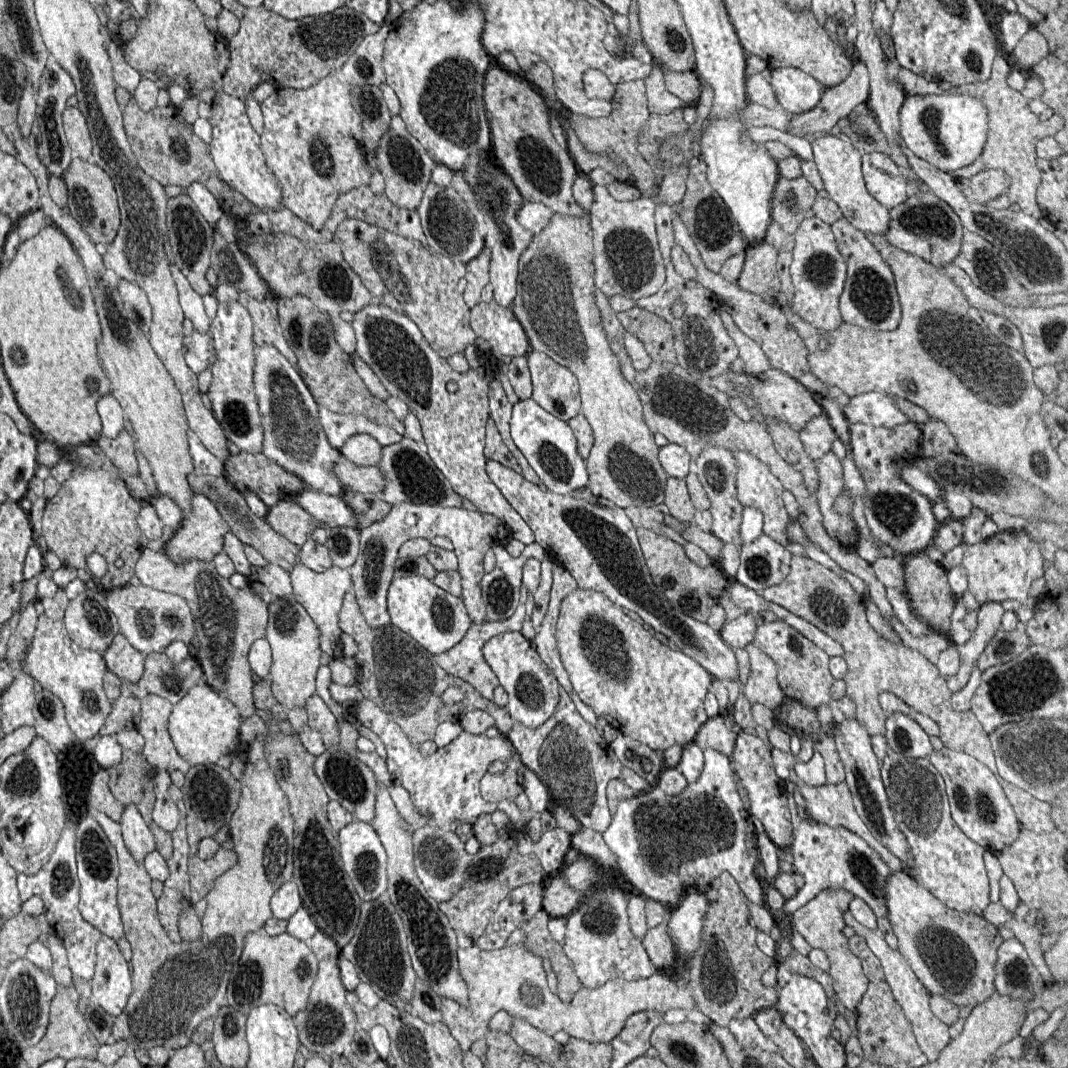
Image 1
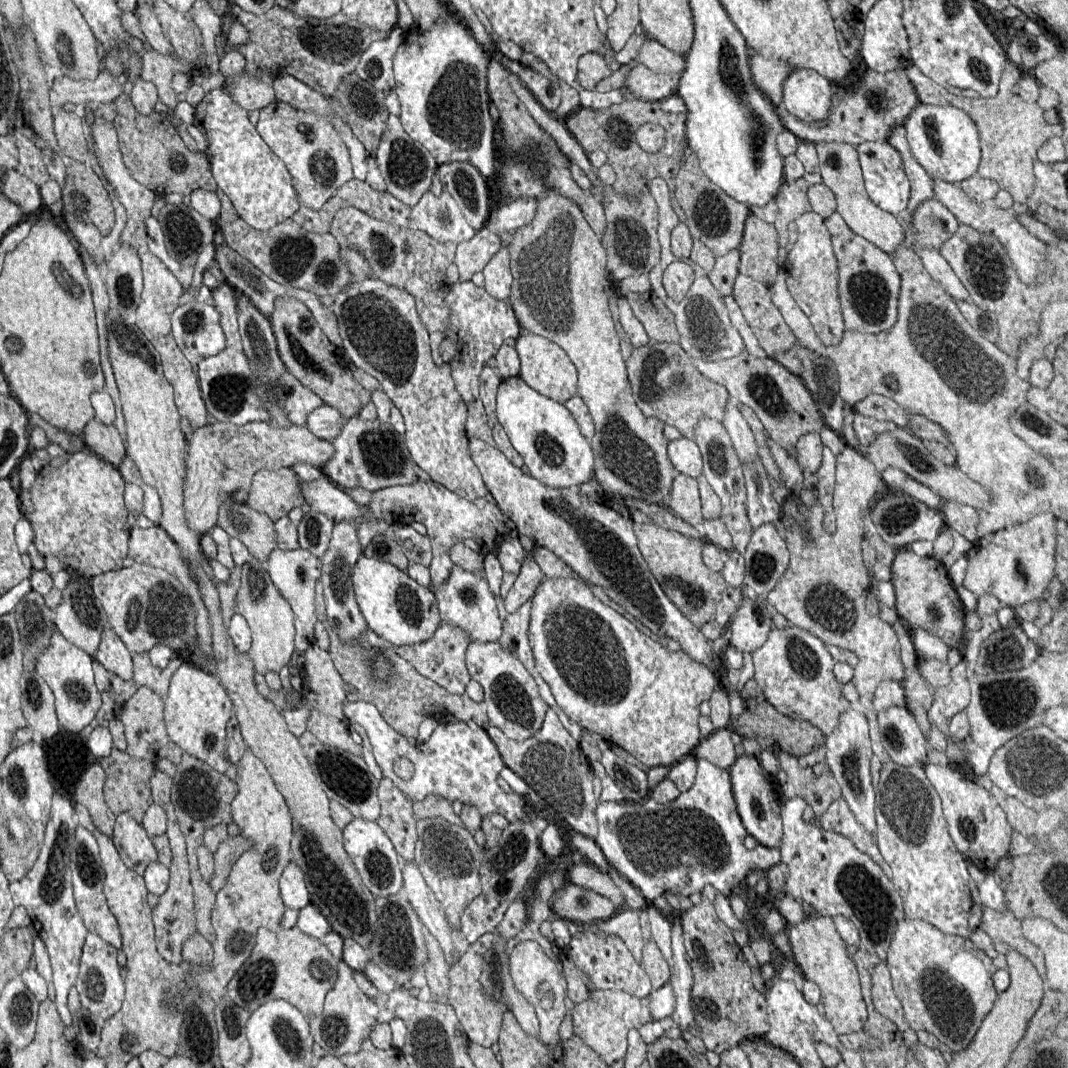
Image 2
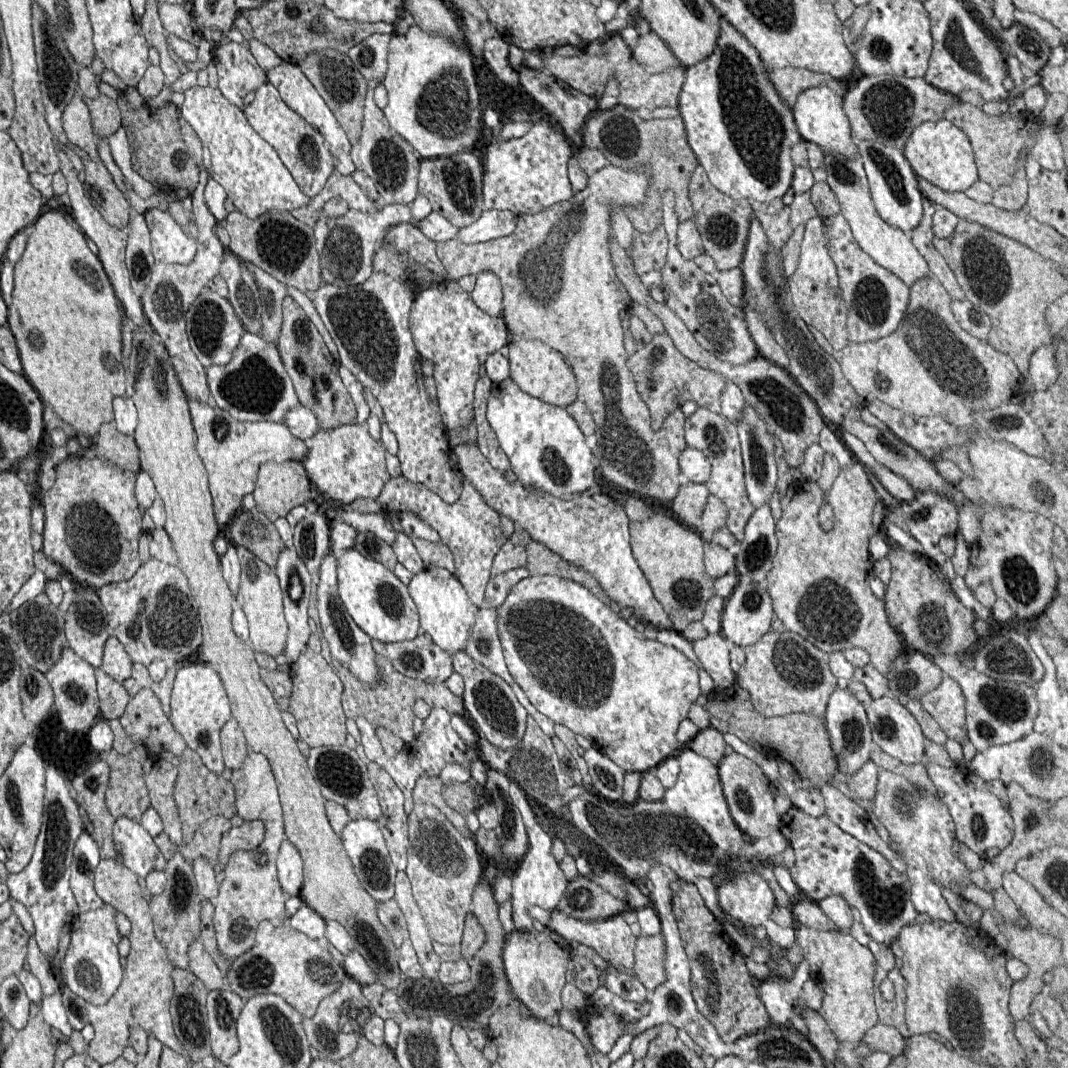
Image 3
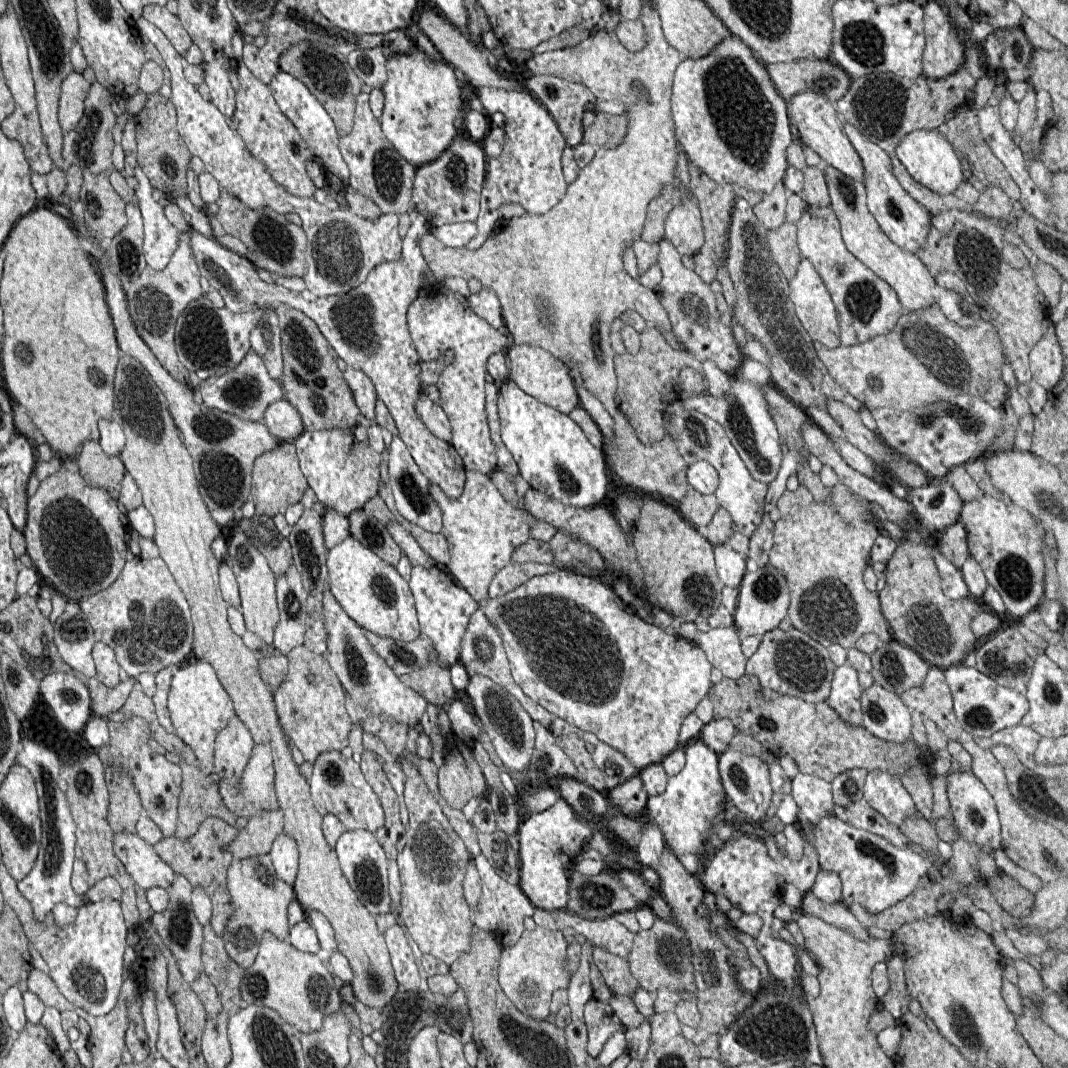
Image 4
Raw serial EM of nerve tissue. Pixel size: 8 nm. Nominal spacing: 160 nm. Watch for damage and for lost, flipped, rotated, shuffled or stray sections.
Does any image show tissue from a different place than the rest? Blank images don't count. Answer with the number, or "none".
none

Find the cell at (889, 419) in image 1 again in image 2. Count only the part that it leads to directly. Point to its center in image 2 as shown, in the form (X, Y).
(877, 407)

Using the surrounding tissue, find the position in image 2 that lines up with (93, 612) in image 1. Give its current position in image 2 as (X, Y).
(85, 600)

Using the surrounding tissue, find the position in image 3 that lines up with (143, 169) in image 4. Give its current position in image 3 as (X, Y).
(148, 167)

